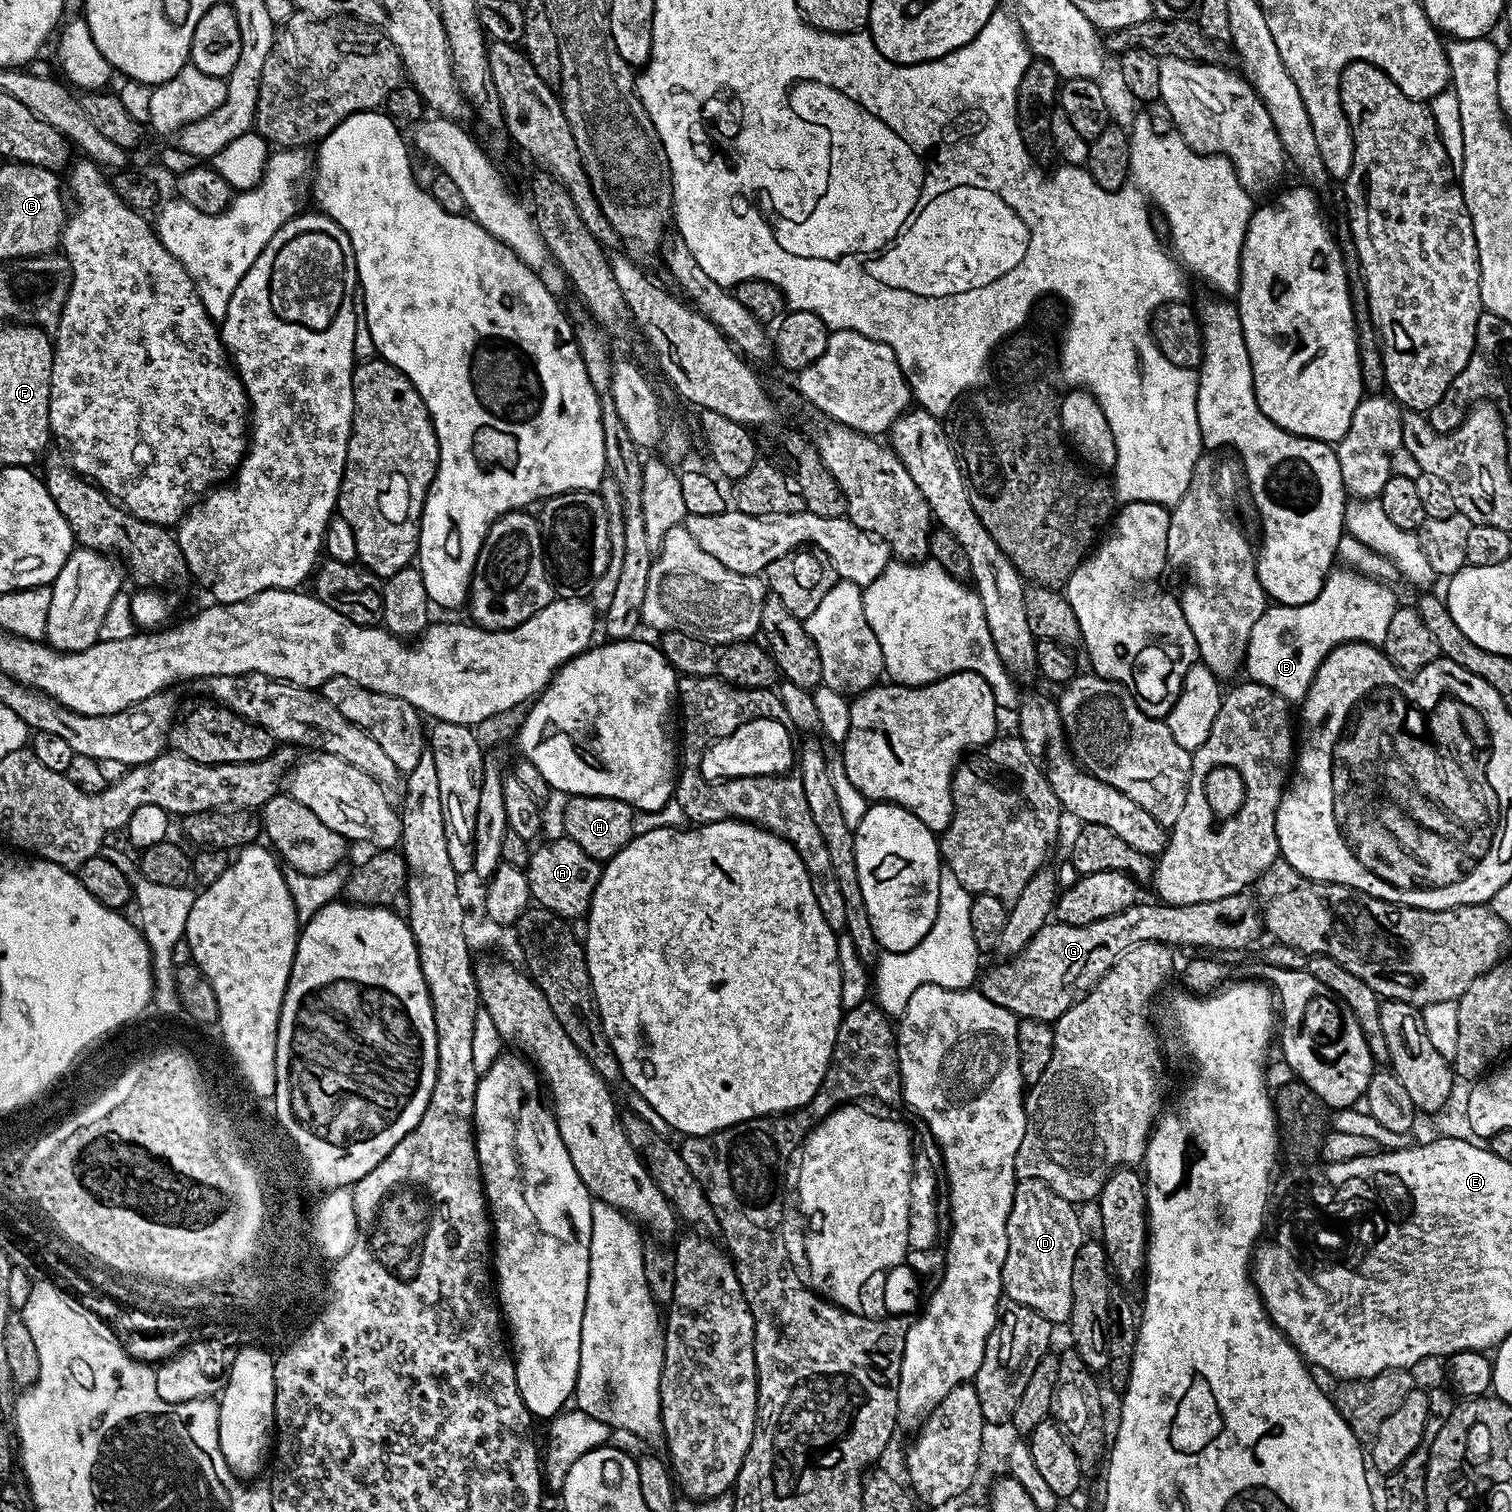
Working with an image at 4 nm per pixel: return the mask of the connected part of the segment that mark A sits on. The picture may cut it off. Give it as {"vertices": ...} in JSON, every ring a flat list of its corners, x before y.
{"vertices":[[557,835,557,840,532,848,532,857,528,860,527,873,530,882,530,894,539,907,550,910,555,916,572,921,579,916,587,917,588,908,594,898,594,890,600,881,601,861,590,858,578,842,569,836]]}

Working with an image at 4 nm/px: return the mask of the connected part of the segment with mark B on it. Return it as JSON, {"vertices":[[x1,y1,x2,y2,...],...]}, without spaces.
{"vertices":[[1333,570,1323,577,1320,591,1302,606,1265,607,1262,618,1250,630,1246,657,1247,679,1274,690,1283,700,1303,701,1312,675,1330,650,1339,644,1383,645,1390,618,1394,618,1398,601,1393,589,1357,570]]}

